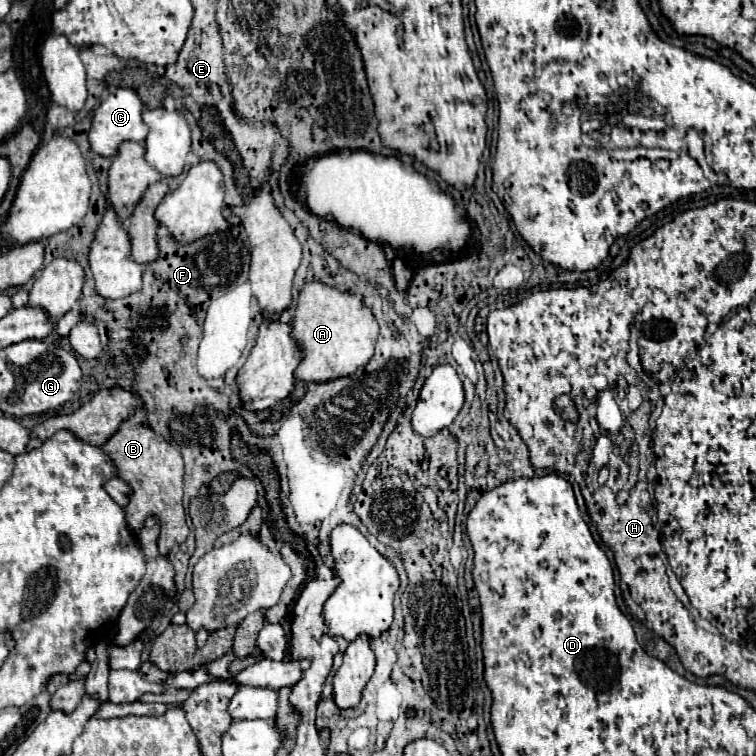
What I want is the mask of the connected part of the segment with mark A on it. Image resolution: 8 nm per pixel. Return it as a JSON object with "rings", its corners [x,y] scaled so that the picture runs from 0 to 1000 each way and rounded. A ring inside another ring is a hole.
{"rings":[[[409,373],[398,381],[385,431],[385,444],[398,460],[398,481],[393,484],[390,500],[401,505],[433,505],[480,487],[491,476],[501,444],[501,429],[493,413],[472,392],[425,373]]]}

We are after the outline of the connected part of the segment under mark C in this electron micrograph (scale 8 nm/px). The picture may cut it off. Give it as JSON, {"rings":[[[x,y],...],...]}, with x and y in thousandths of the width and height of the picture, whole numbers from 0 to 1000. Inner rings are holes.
{"rings":[[[155,116],[149,119],[134,138],[131,143],[126,146],[123,151],[123,159],[120,159],[120,172],[118,172],[118,190],[120,190],[120,198],[131,206],[152,206],[155,201],[155,193],[163,188],[163,185],[179,185],[179,188],[187,188],[192,185],[194,180],[194,167],[187,156],[189,151],[189,138],[181,127],[179,119],[173,116]]]}

